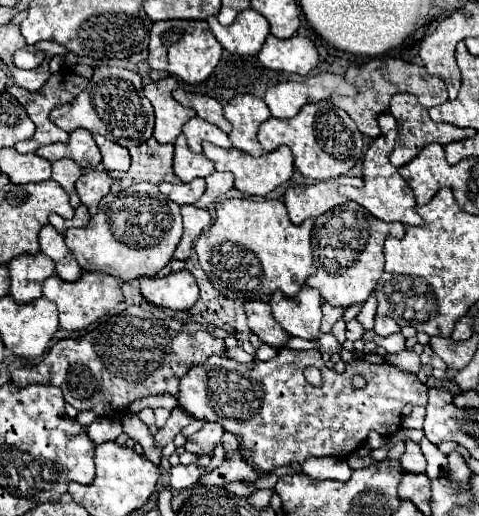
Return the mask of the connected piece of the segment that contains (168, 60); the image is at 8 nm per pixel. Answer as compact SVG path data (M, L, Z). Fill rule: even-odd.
M156 21L150 31L150 55L148 63L152 69L166 71L184 83L202 83L218 65L222 45L212 35L206 21Z

